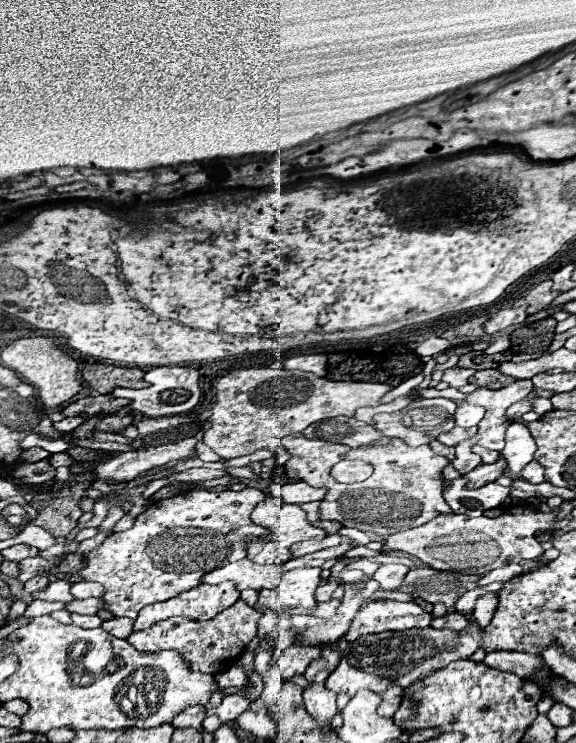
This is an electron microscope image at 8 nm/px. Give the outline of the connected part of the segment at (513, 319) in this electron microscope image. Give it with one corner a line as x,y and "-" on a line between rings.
520,307
520,309
500,309
496,315
492,315
492,319
484,325
484,331
488,335
496,333
496,331
502,331
506,327
512,327
512,325
520,325
522,321
526,319
526,311

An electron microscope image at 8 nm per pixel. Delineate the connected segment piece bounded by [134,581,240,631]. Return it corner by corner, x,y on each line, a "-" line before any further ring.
224,581
218,585
200,583
198,587
192,587
188,591
182,591
180,595
164,601
148,605
140,611
134,629
142,631
156,621
168,619
168,617
200,617
200,619
212,619
216,613
228,609
236,603
240,597
240,591
232,581

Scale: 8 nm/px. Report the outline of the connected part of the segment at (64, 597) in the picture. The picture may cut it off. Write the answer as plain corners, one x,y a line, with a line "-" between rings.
58,579
58,581
52,581
46,589
34,591
34,593
32,593
32,599
68,603
68,601
72,601
74,597
72,597
72,593
70,593
70,581
66,581
66,579

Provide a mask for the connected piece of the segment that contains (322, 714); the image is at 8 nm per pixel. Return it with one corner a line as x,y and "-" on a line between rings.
310,683
304,689
304,703
306,709
312,717
316,717
322,725
326,725
334,713
338,711
336,707
336,693
330,693
324,683

